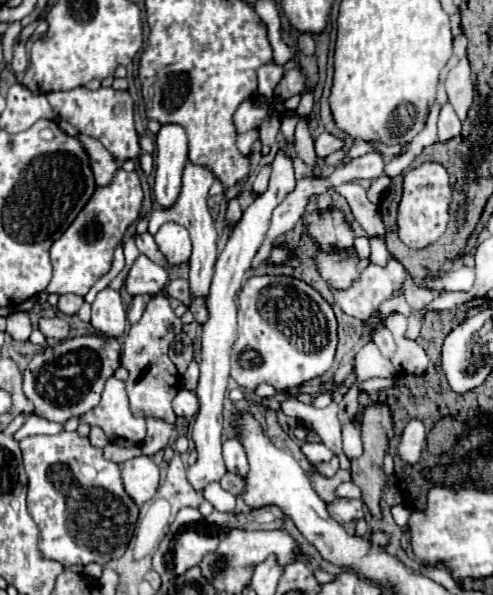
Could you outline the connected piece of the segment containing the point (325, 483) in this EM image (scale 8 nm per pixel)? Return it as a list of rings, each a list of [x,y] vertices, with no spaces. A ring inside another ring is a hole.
[[[311,468],[309,478],[311,478],[311,486],[313,486],[313,490],[317,492],[317,496],[319,496],[323,502],[333,502],[333,500],[335,500],[335,494],[333,494],[335,488],[337,488],[341,482],[351,480],[351,472],[349,472],[349,470],[339,470],[333,478],[325,478],[325,476],[321,476],[315,468]]]

